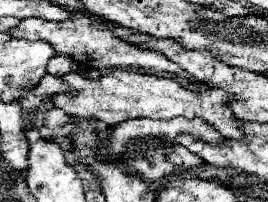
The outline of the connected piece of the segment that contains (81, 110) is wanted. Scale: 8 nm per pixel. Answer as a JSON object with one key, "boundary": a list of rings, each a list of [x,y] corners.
{"boundary":[[[110,70],[102,74],[98,80],[84,78],[82,74],[76,74],[76,72],[64,74],[60,78],[66,84],[70,84],[70,90],[76,90],[76,96],[68,96],[68,94],[52,96],[52,104],[56,104],[56,108],[62,108],[66,114],[72,114],[84,120],[94,118],[108,126],[114,126],[132,118],[176,118],[176,116],[184,116],[188,120],[200,118],[206,124],[212,124],[212,128],[216,128],[218,132],[222,132],[224,138],[242,140],[240,136],[242,130],[236,126],[238,120],[228,108],[228,104],[224,104],[228,100],[224,90],[190,92],[190,90],[184,90],[176,80],[138,74],[130,70]]]}

